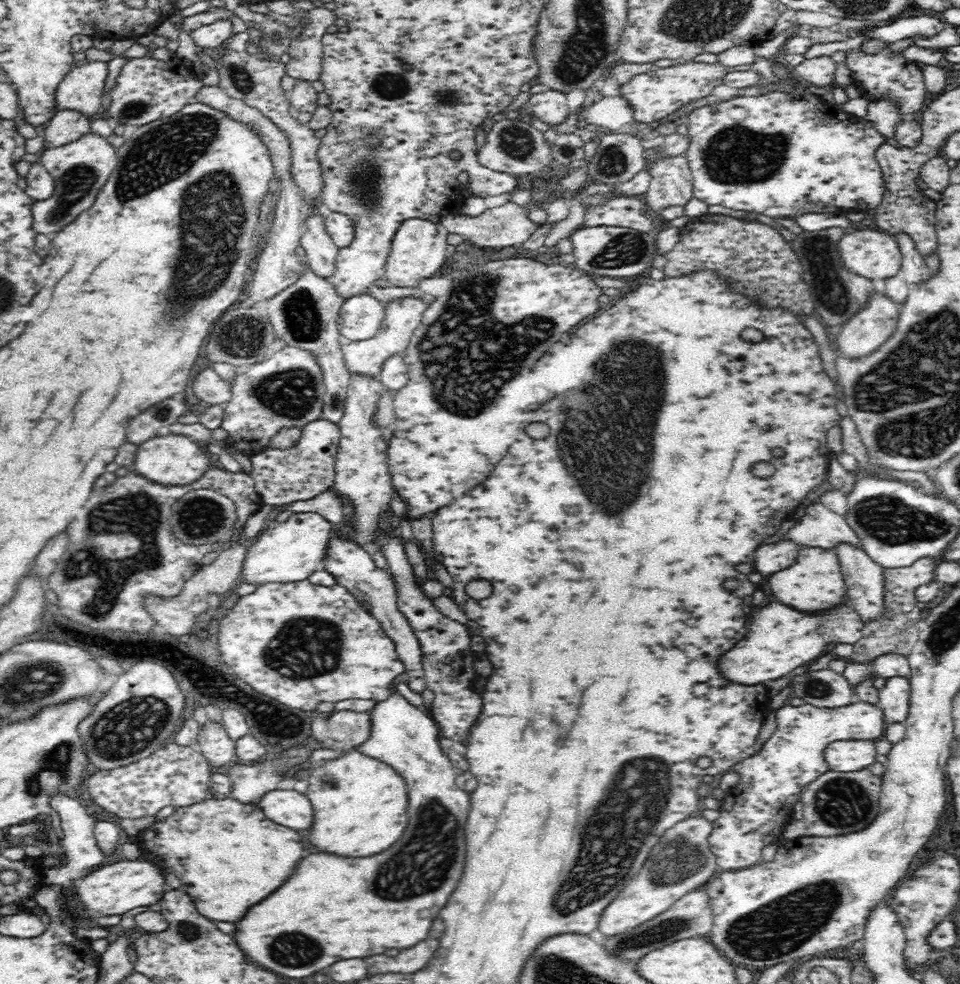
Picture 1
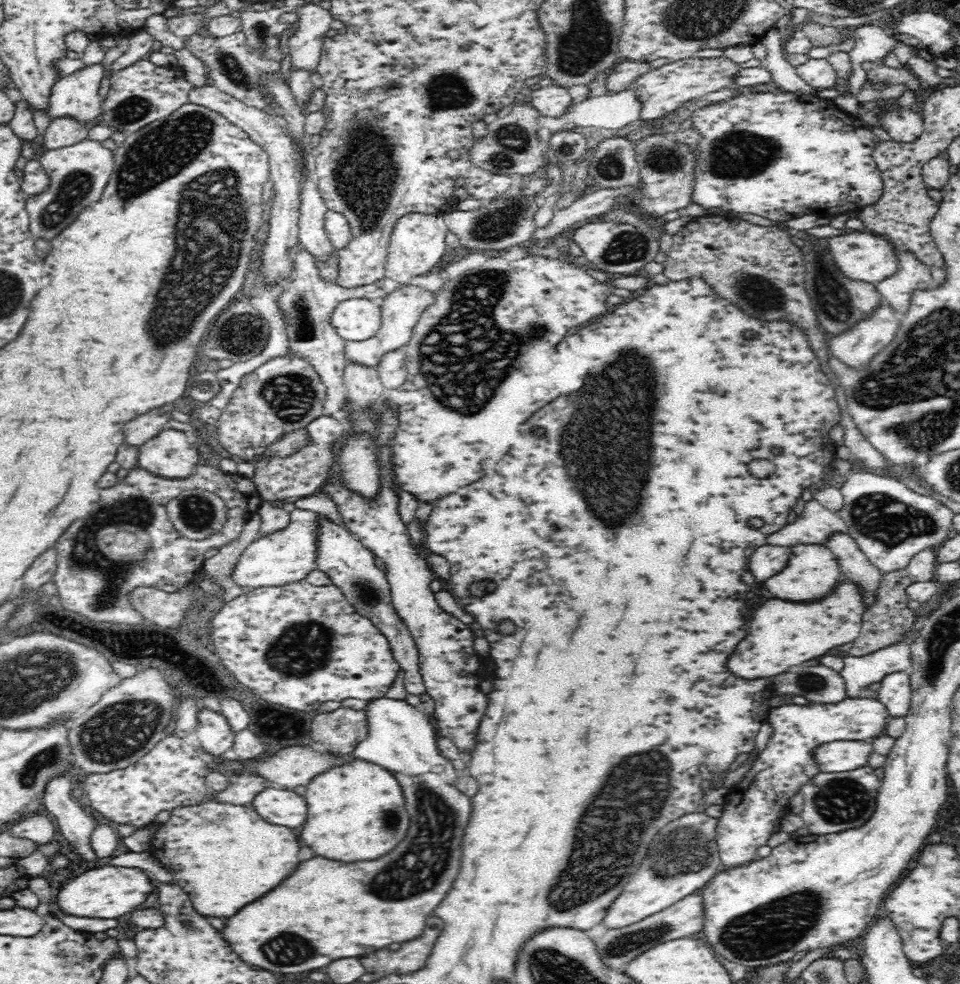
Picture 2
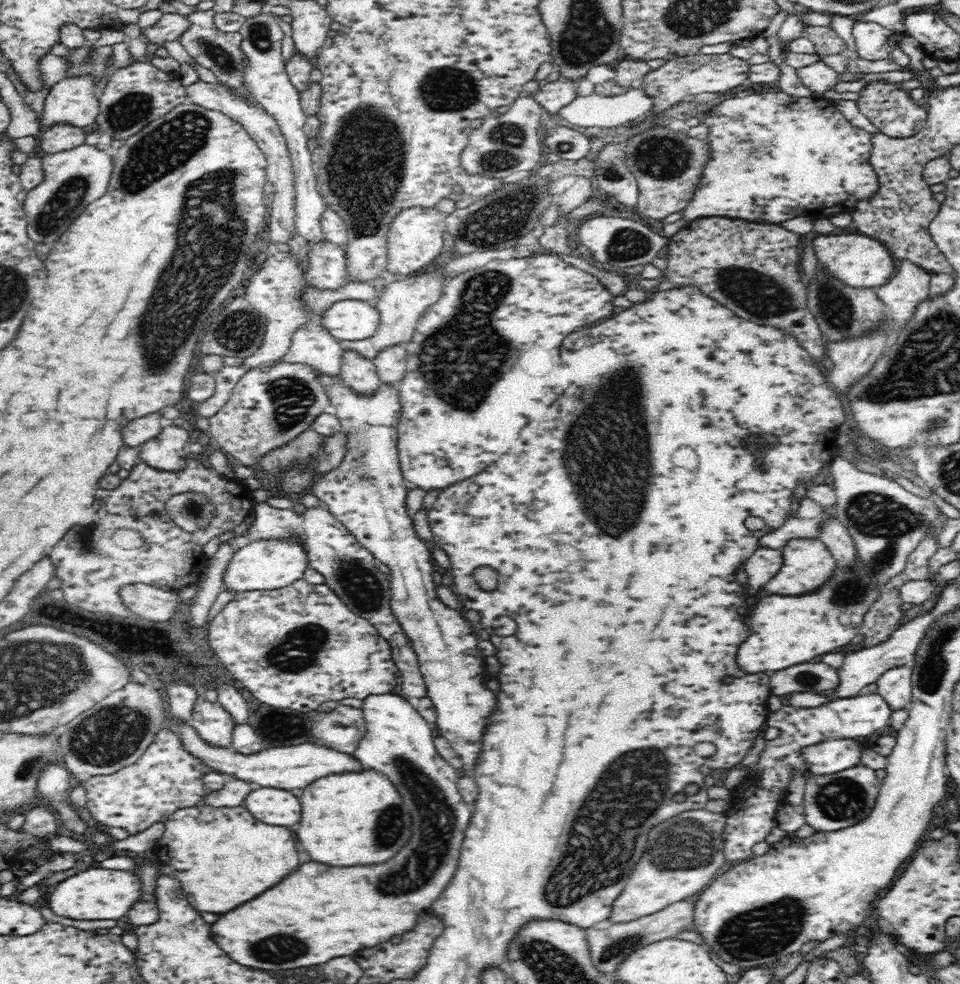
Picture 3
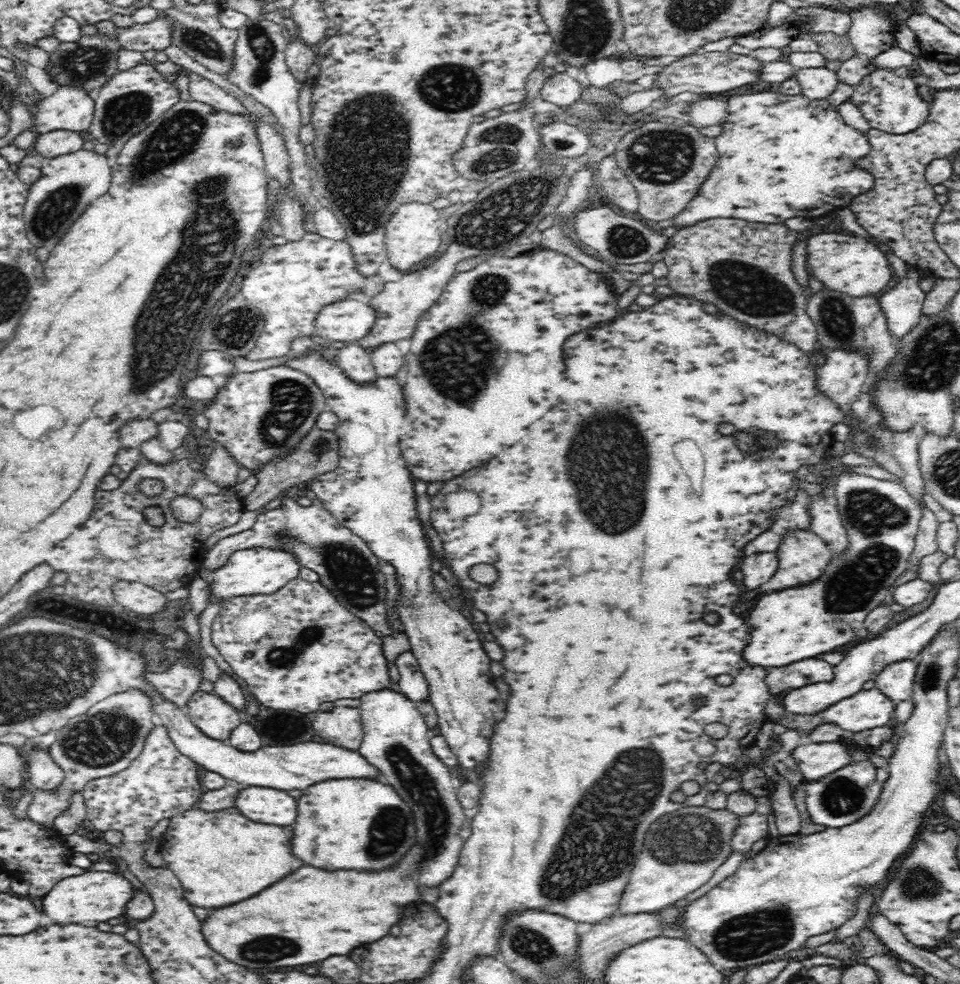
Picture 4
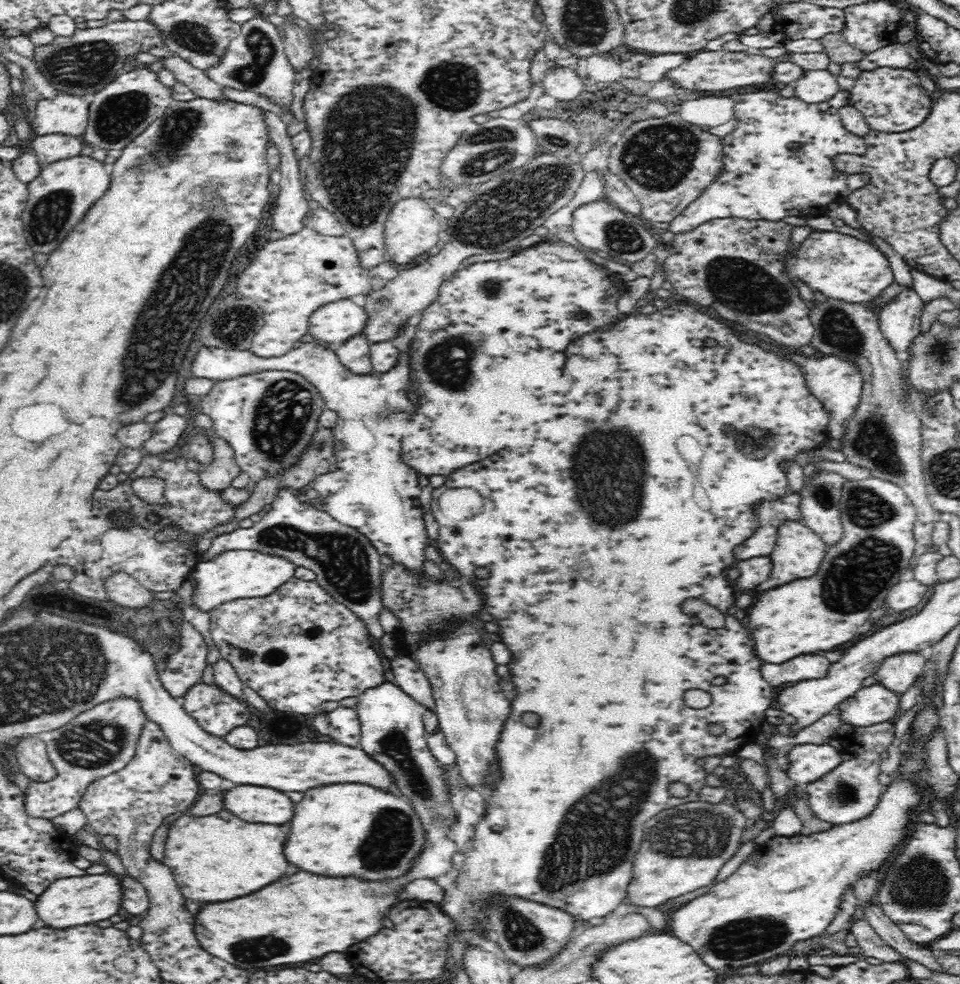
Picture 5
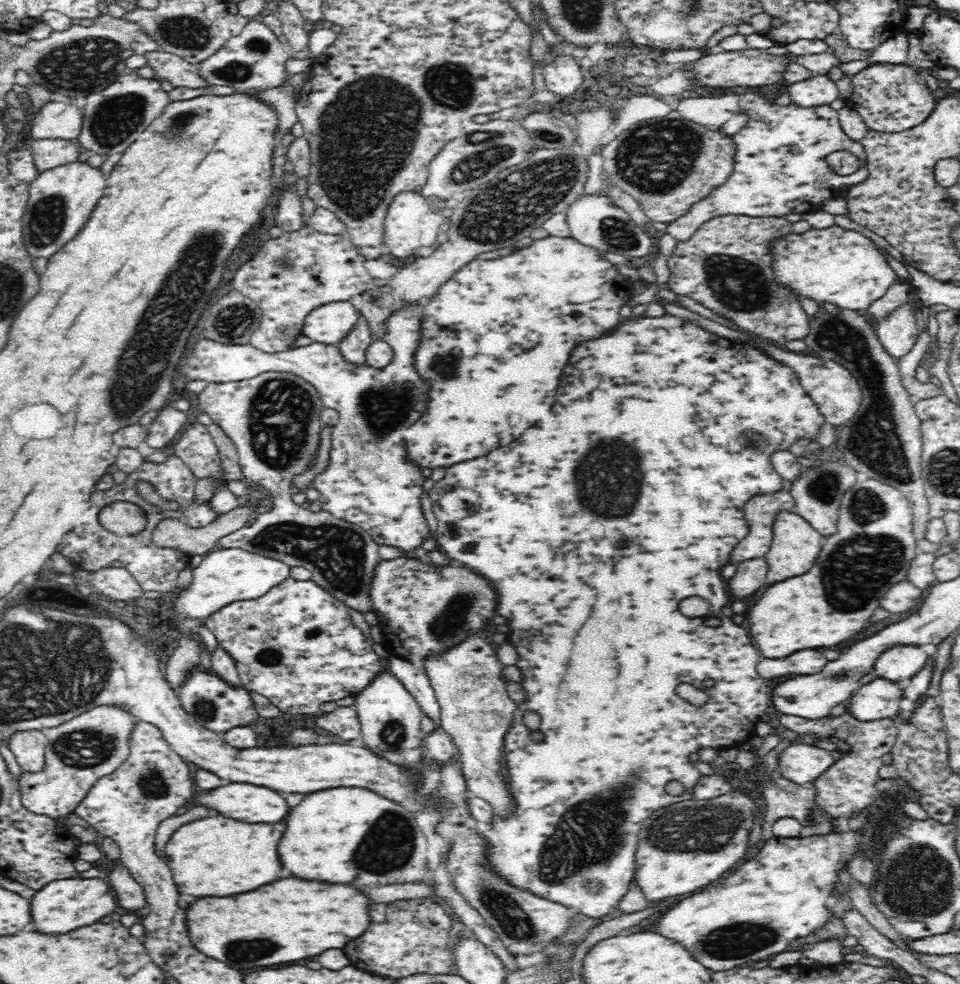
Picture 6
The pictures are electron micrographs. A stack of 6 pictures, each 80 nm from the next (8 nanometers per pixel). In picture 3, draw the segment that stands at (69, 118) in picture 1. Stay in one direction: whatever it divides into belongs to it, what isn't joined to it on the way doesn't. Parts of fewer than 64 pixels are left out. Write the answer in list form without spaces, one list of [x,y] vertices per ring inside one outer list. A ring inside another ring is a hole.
[[[70,125],[51,126],[42,134],[40,149],[45,155],[68,152],[85,144],[84,137],[85,135],[81,128]]]

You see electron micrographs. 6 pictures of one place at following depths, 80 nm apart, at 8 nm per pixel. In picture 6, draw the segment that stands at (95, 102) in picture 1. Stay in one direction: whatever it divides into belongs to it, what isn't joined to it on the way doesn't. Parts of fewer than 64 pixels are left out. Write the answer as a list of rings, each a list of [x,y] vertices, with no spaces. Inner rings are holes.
[[[51,101],[32,116],[30,140],[76,140],[82,128],[82,109]]]

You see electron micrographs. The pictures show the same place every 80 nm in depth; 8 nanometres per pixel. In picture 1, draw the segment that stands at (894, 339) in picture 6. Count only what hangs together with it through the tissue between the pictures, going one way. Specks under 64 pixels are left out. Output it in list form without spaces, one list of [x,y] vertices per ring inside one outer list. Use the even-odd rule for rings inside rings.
[[[896,235],[900,249],[900,270],[888,279],[884,279],[884,291],[881,294],[892,299],[902,306],[909,295],[913,284],[928,282],[932,278],[932,272],[928,270],[925,258],[918,253],[914,241],[908,235]]]

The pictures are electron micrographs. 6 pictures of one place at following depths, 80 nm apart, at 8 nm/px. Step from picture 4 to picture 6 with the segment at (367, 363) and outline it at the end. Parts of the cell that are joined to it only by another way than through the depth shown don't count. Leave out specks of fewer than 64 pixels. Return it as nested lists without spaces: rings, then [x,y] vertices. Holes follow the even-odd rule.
[[[358,310],[356,324],[352,326],[352,330],[348,332],[346,338],[339,342],[338,347],[346,361],[354,364],[364,364],[366,362],[366,357],[364,357],[366,348],[374,341],[373,332],[366,317]]]

